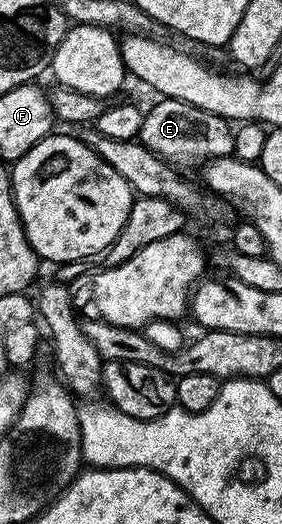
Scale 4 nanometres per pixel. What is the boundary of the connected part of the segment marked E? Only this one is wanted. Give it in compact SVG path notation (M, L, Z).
M160 98L157 101L152 109L149 107L145 111L138 139L167 164L177 170L185 170L194 167L196 163L199 165L214 158L233 155L234 128L229 121L223 120L218 114L198 110L198 106L190 106L181 100Z

